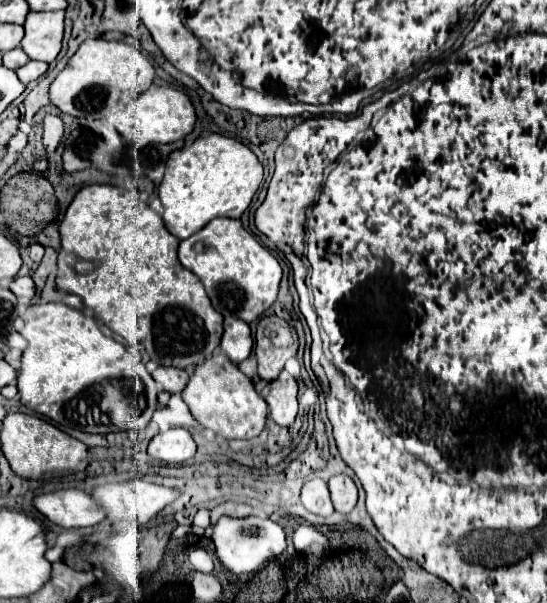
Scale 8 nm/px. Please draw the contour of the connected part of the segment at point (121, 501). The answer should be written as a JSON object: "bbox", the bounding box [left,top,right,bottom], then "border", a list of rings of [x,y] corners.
{"bbox":[92,480,182,524],"border":[[[128,480],[122,484],[106,484],[98,486],[92,496],[100,502],[112,522],[126,520],[146,524],[150,522],[164,506],[172,504],[182,492],[176,488],[144,482],[144,480]]]}

